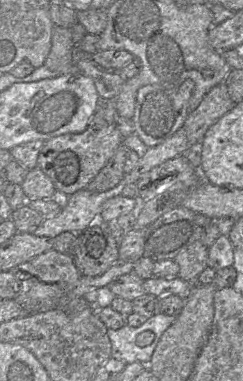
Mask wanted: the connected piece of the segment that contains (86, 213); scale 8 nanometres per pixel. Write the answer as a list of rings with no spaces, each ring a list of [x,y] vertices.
[[[126,174],[114,188],[93,193],[87,189],[77,191],[63,199],[61,212],[52,218],[44,218],[34,234],[40,237],[54,239],[63,232],[80,234],[99,220],[100,211],[104,202],[122,194],[126,186]]]

